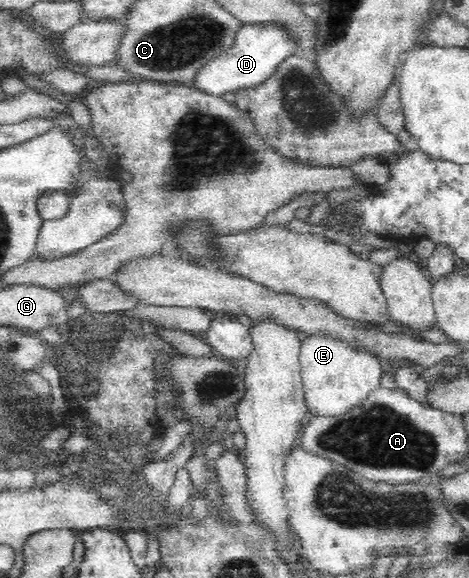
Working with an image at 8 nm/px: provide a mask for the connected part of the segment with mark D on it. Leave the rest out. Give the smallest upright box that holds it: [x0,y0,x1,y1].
[188,22,296,96]

